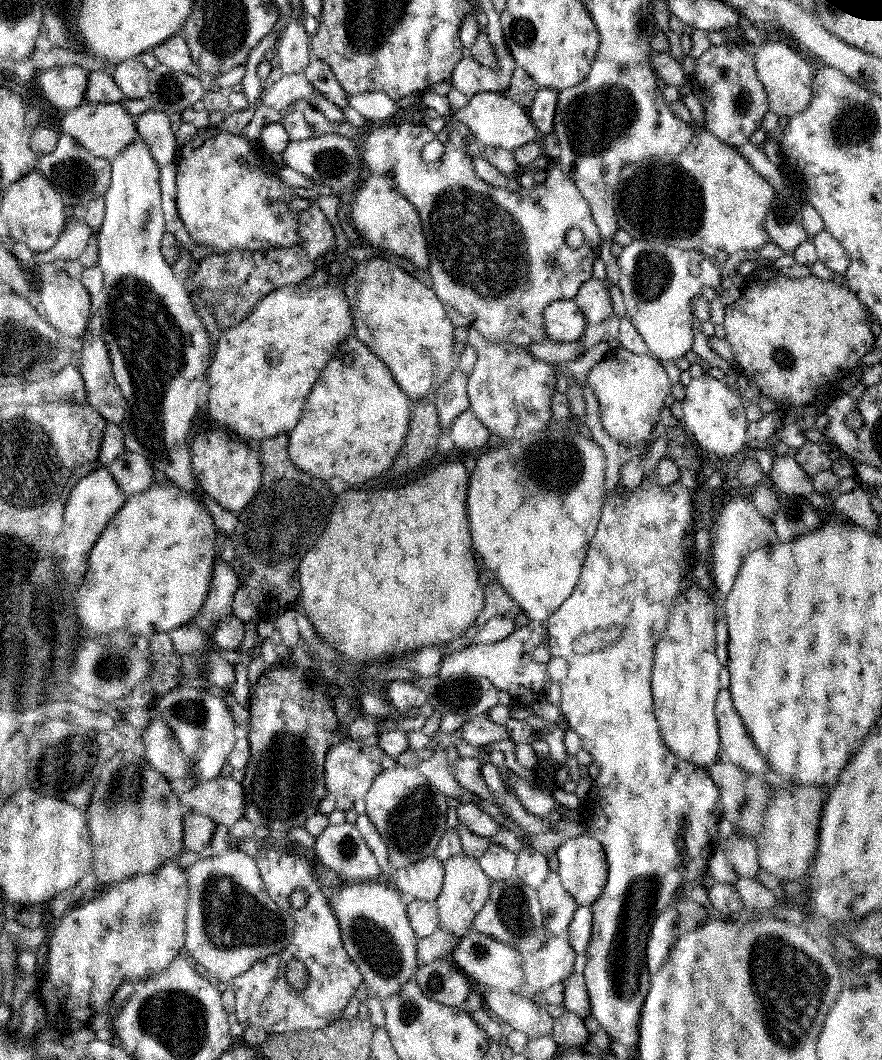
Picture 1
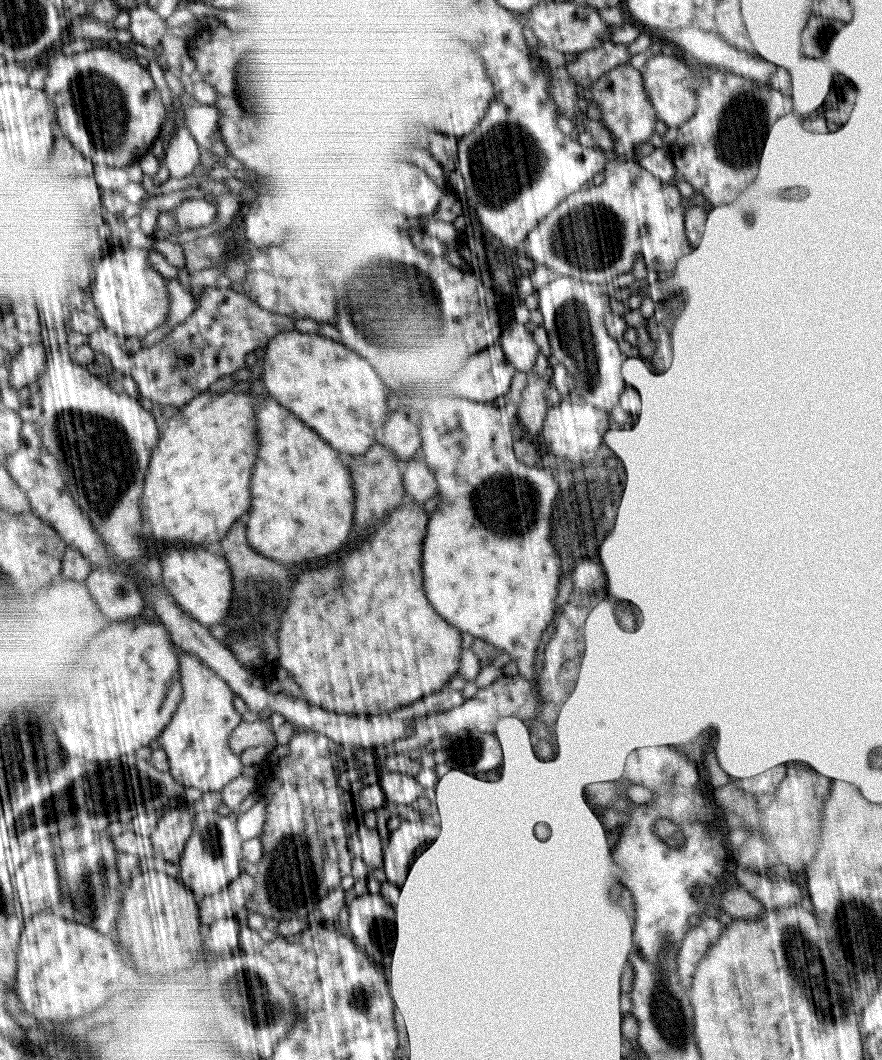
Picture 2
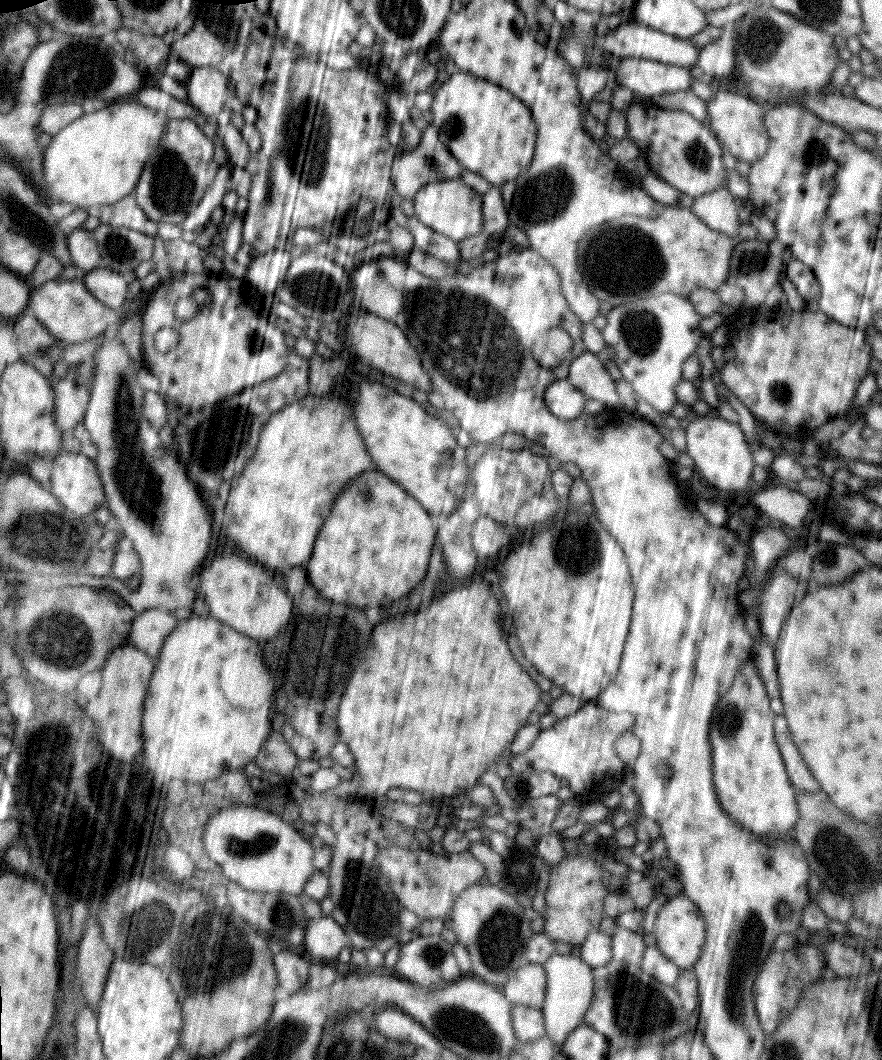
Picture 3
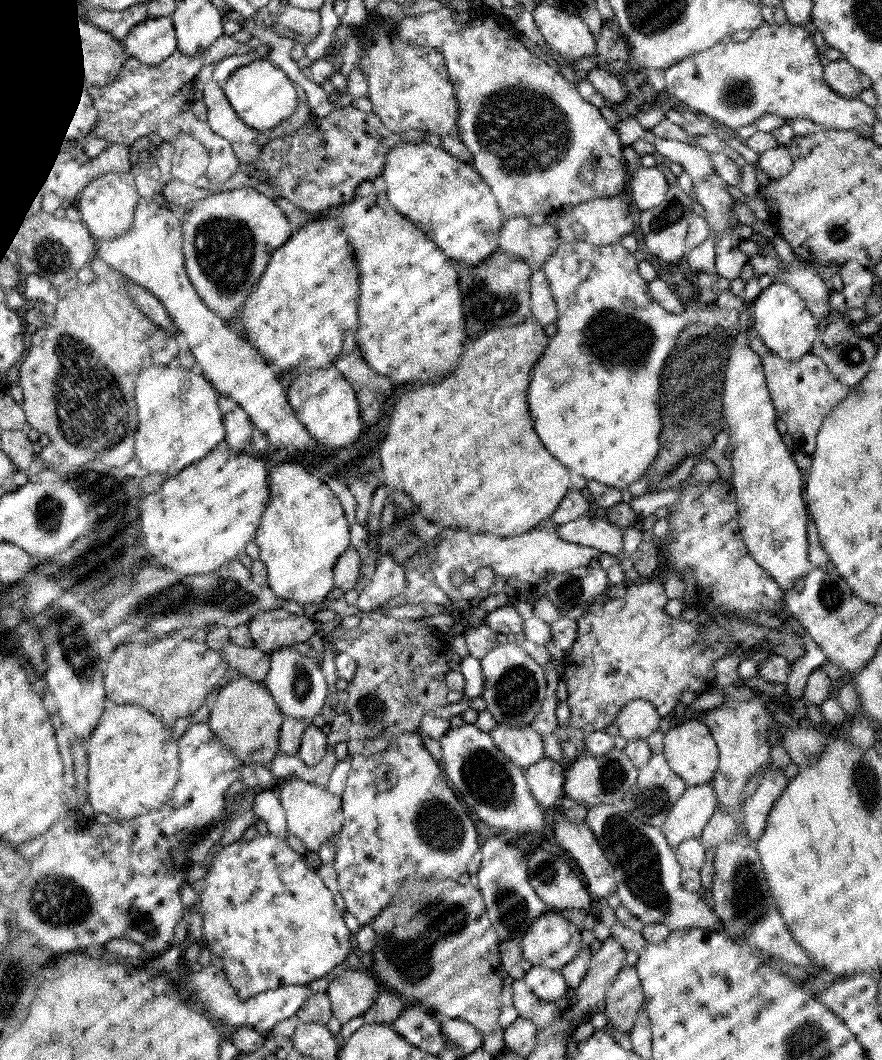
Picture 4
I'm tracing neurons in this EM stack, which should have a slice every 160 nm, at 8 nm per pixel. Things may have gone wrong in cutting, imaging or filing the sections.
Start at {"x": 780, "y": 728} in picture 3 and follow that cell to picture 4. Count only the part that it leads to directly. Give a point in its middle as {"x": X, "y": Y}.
{"x": 848, "y": 632}

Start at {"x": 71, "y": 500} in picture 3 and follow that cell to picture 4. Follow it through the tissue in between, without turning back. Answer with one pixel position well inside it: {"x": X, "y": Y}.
{"x": 108, "y": 206}

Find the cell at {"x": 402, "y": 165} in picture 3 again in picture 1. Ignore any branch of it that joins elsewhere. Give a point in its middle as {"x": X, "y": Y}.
{"x": 469, "y": 77}

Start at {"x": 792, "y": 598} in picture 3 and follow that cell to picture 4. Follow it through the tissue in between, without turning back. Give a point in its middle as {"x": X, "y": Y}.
{"x": 803, "y": 393}

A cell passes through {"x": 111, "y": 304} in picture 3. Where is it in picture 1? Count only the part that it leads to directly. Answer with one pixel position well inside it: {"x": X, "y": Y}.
{"x": 154, "y": 129}

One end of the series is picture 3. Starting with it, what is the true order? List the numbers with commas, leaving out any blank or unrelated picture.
3, 1, 2, 4

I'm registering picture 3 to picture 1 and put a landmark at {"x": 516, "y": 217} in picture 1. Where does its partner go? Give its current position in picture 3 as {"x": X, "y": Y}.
{"x": 491, "y": 306}

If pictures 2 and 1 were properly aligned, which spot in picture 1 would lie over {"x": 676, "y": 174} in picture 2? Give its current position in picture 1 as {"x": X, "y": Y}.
{"x": 772, "y": 155}

